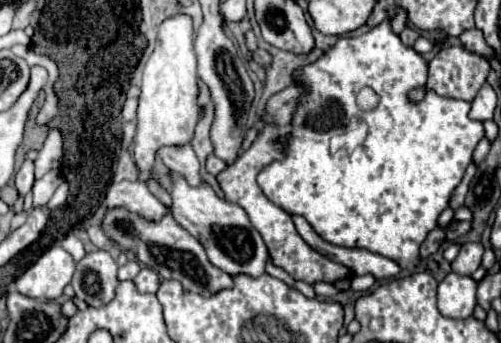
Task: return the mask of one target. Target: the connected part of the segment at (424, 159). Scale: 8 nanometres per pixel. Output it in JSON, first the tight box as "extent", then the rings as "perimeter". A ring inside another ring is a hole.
{"extent":[257,22,485,270],"perimeter":[[[381,22],[357,38],[339,38],[325,56],[301,68],[297,74],[299,82],[309,86],[309,92],[293,116],[293,132],[285,160],[271,162],[257,176],[263,194],[287,214],[303,216],[323,240],[343,248],[365,248],[395,260],[403,270],[413,270],[421,262],[419,246],[427,234],[439,226],[439,214],[449,206],[477,142],[485,136],[483,124],[469,118],[471,104],[465,100],[441,98],[433,90],[417,104],[409,100],[407,94],[411,90],[425,86],[427,62],[413,48],[401,44],[399,36],[391,32],[389,22]],[[363,86],[371,86],[379,94],[379,106],[375,110],[363,112],[357,108],[355,96]],[[353,116],[365,120],[369,128],[367,138],[353,152],[333,154],[329,148],[331,136],[341,134]]]}

